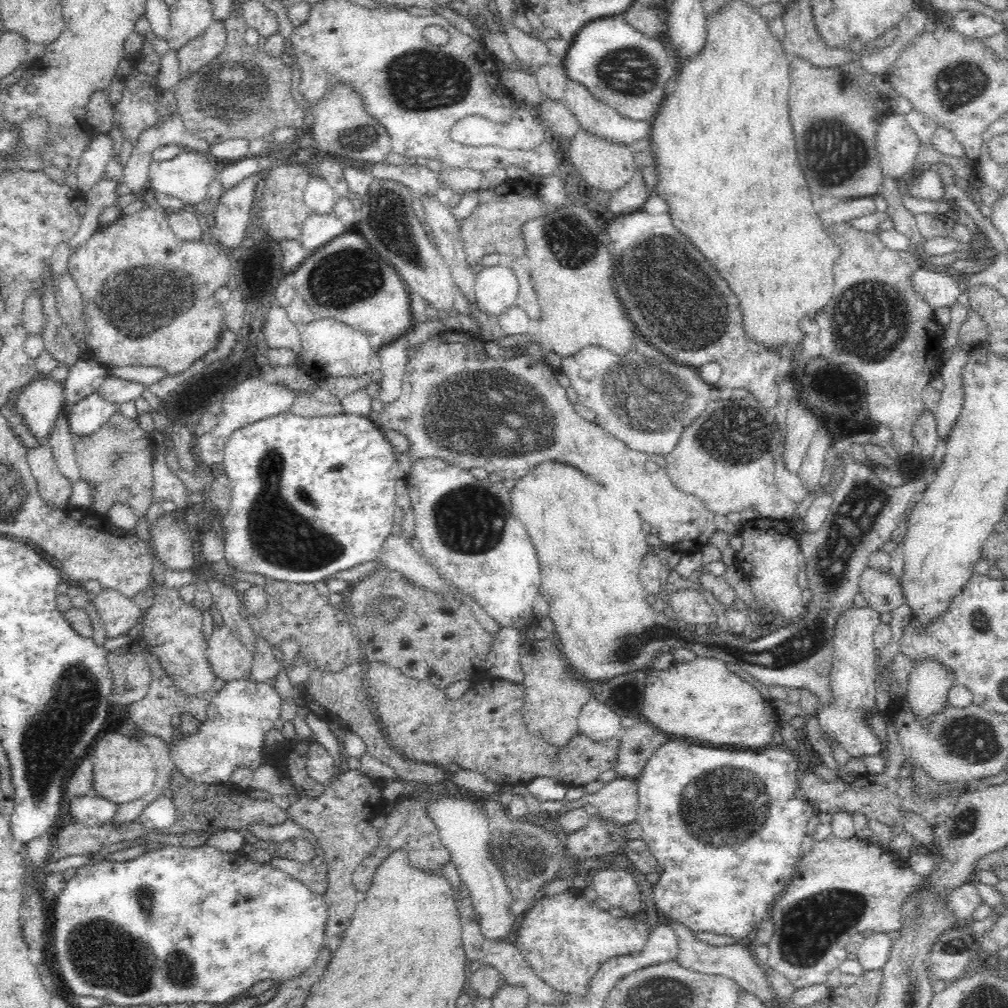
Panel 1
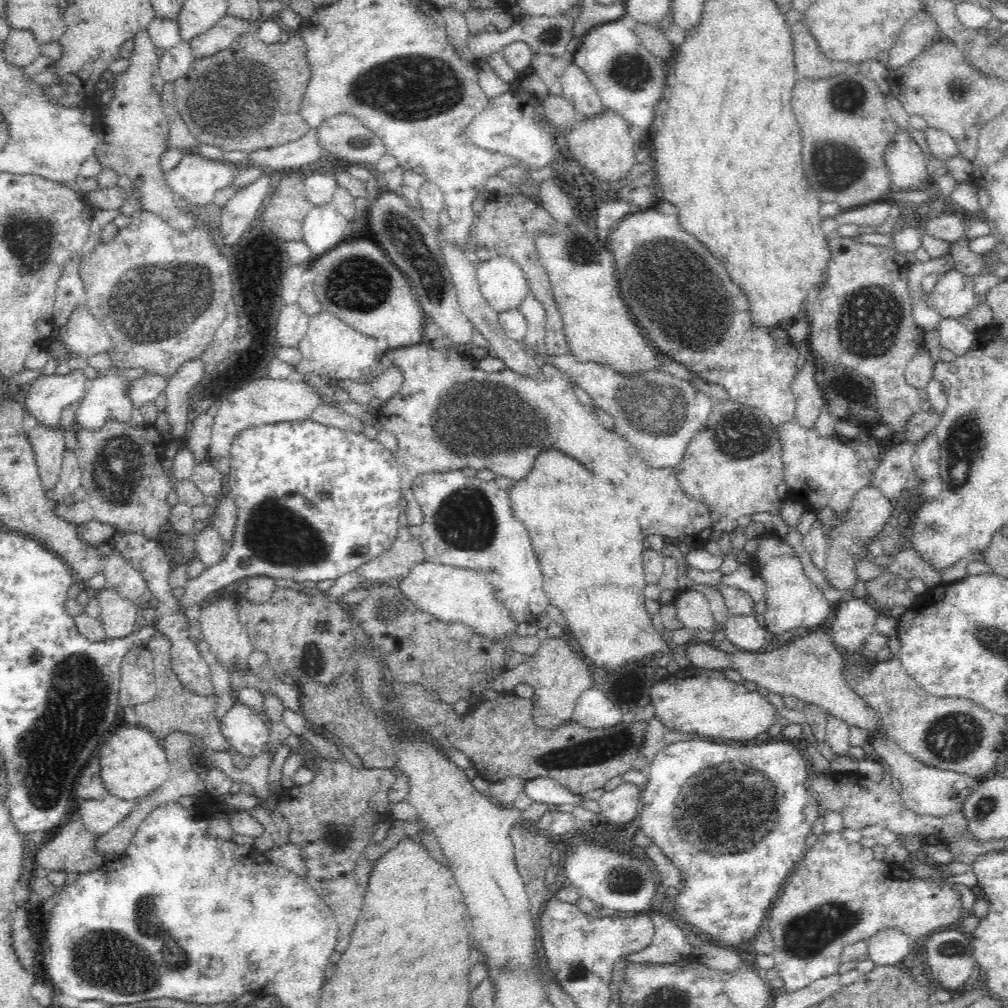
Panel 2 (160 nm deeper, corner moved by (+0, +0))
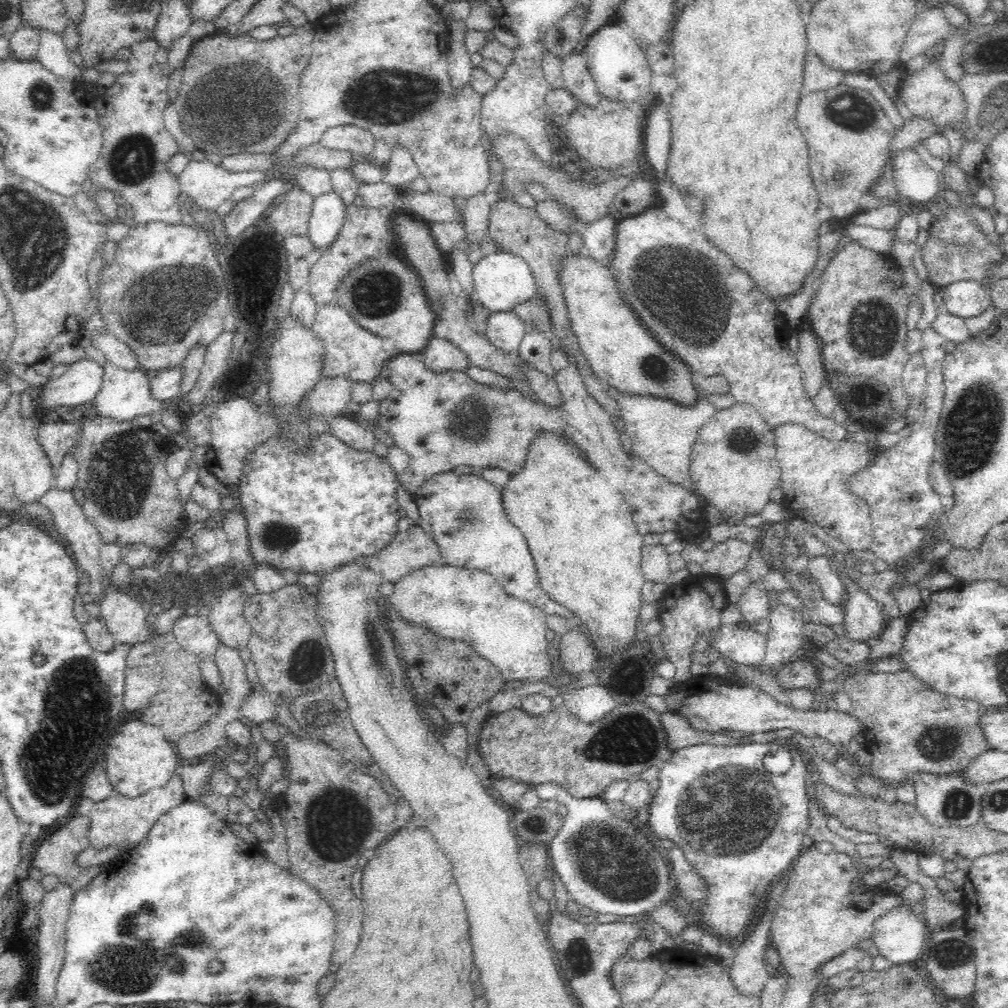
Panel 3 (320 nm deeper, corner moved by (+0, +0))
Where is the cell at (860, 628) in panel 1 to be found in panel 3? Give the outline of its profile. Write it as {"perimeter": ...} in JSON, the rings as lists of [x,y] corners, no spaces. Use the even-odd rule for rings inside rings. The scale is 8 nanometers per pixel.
{"perimeter":[[[847,581],[845,597],[842,623],[847,636],[855,641],[867,641],[880,635],[889,621],[882,605],[853,582]]]}

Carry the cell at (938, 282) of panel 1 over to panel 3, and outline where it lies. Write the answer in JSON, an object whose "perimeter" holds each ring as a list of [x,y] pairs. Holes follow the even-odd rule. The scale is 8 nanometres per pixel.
{"perimeter":[[[960,280],[952,282],[939,290],[943,294],[941,311],[948,312],[954,316],[967,319],[982,314],[991,304],[991,289],[984,289],[979,282],[972,280]]]}

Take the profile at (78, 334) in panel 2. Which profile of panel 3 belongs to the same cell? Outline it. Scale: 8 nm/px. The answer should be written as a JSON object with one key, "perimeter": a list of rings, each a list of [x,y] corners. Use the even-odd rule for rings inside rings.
{"perimeter":[[[108,330],[104,334],[96,335],[92,344],[100,349],[105,358],[116,367],[122,370],[139,369],[136,353],[132,351],[130,345],[116,338]]]}

